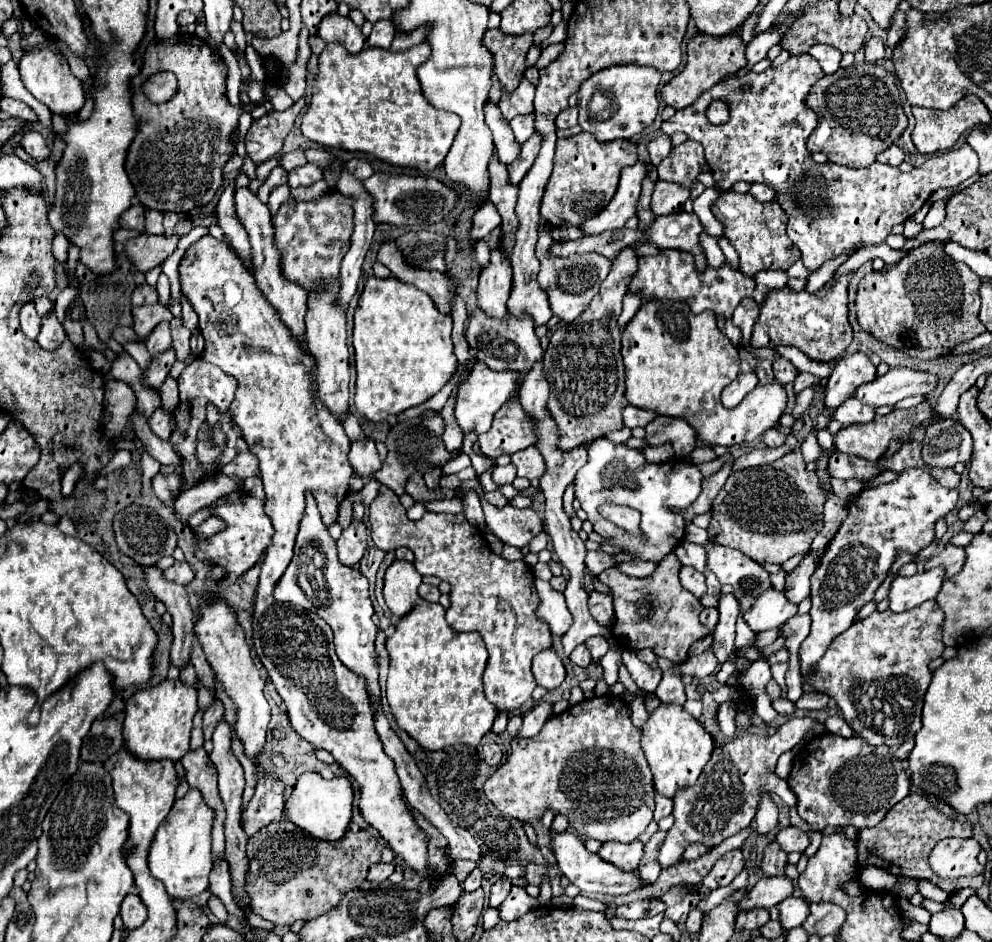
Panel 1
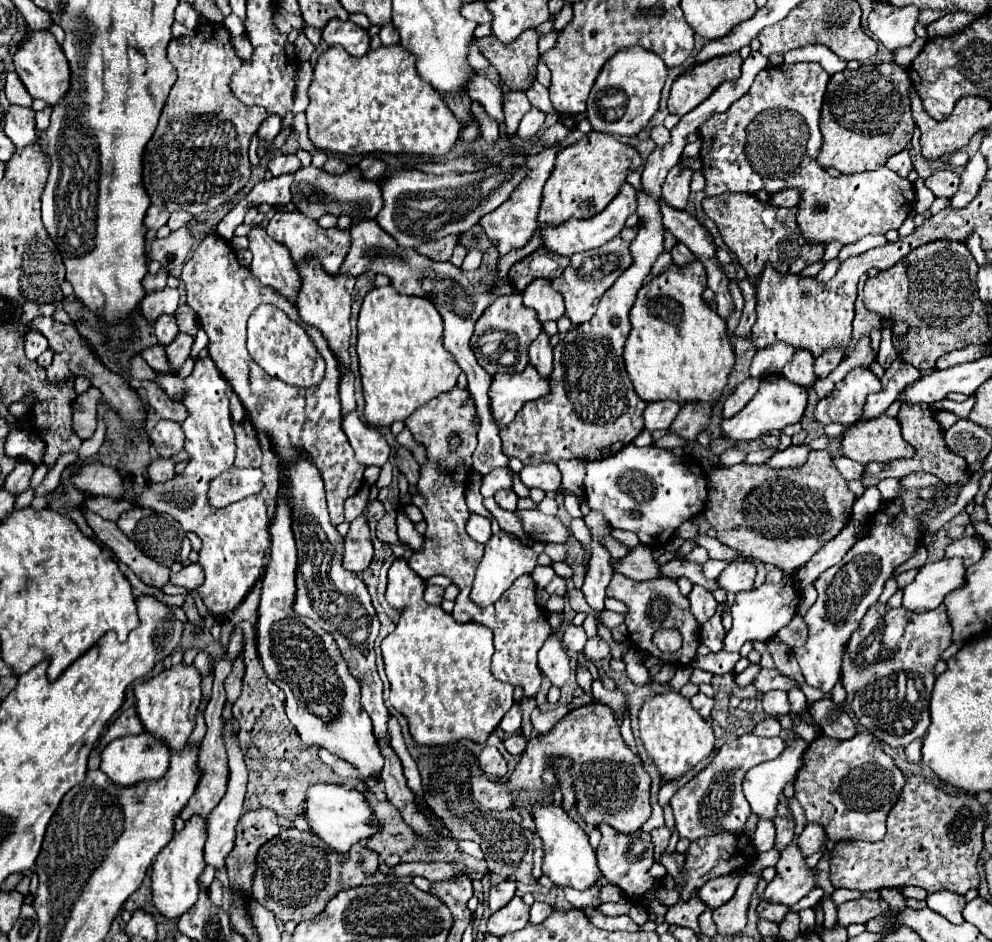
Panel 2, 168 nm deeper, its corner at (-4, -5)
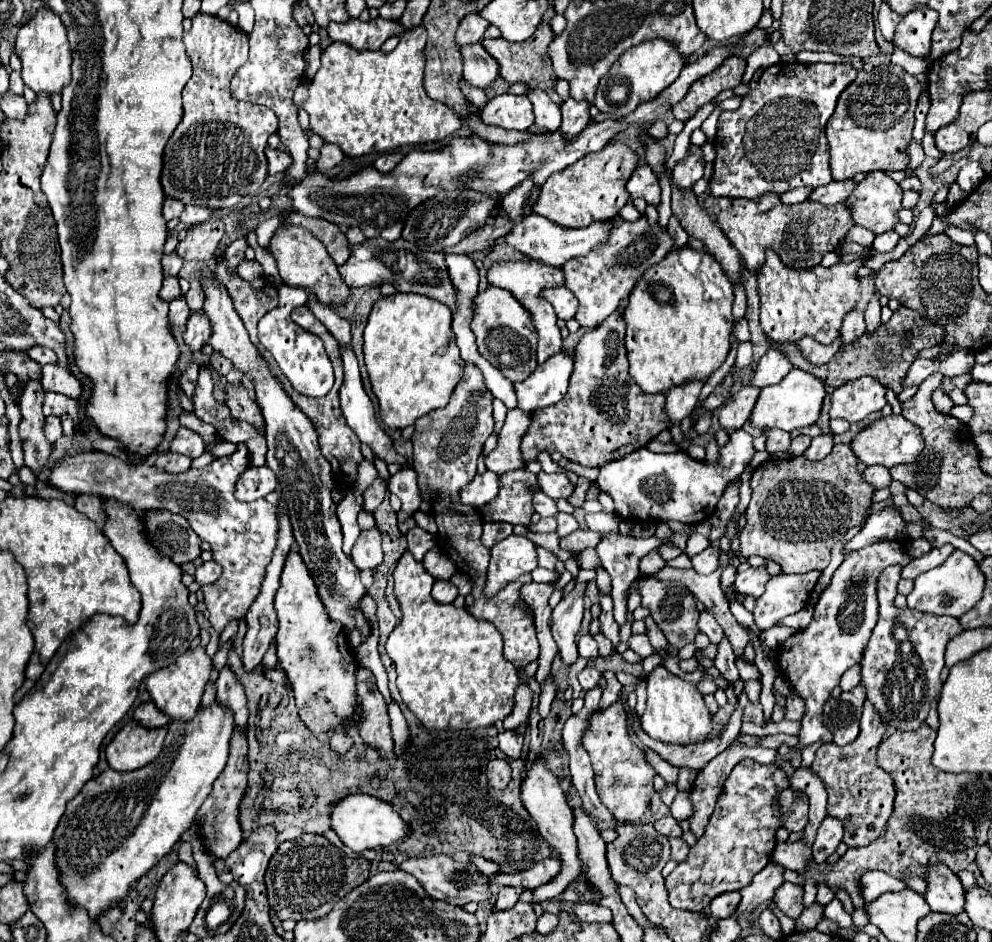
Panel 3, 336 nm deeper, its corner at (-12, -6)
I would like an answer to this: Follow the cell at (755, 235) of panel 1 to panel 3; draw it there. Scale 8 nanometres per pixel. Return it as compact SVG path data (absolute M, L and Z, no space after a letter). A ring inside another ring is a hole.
M763 194L757 200L707 196L703 206L709 214L717 216L719 228L737 248L737 252L745 260L747 270L751 272L757 272L765 264L767 248L773 248L779 254L781 262L789 268L813 268L821 262L825 252L837 250L839 242L853 226L851 214L843 204L825 206L805 200L801 204L787 206L779 200L777 194Z

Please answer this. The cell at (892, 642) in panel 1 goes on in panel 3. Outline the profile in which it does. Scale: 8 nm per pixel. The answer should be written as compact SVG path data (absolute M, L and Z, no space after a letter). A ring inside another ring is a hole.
M889 566L885 574L881 574L881 582L877 584L877 598L879 598L879 620L877 626L873 628L873 634L869 638L869 644L863 650L861 658L861 686L865 686L867 700L873 702L875 710L881 714L885 728L893 730L917 730L925 724L929 710L931 710L931 700L935 700L941 692L941 670L945 666L943 654L945 646L951 638L963 632L961 624L953 616L935 616L935 614L925 614L917 610L901 610L893 604L897 596L897 582L901 574L901 566Z

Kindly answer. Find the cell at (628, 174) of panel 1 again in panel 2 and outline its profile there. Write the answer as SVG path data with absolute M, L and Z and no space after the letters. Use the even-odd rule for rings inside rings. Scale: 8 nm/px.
M625 183L619 191L619 195L615 197L615 201L611 201L605 211L601 211L599 215L591 217L591 219L569 219L565 221L565 225L557 225L557 227L541 227L541 243L543 249L553 253L553 255L561 255L561 257L571 257L573 253L579 251L589 251L589 249L597 249L603 243L611 241L617 233L621 233L621 229L625 227L625 219L635 213L637 209L637 193L635 189Z

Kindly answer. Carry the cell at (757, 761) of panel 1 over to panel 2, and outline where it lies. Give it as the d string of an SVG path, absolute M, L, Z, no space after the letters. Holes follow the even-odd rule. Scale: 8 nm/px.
M753 733L737 737L733 741L725 741L717 757L671 797L671 807L673 807L679 837L695 841L699 837L715 835L721 831L741 833L745 829L747 817L751 815L749 803L741 791L743 777L751 767L779 757L783 747L785 741L781 737L767 739L767 737L757 737Z

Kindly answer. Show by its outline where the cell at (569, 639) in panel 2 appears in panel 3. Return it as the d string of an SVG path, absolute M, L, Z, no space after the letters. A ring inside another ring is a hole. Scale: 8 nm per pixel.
M583 634L583 636L579 636L579 642L577 642L577 646L579 646L579 656L583 656L583 658L597 658L599 654L597 654L597 642L595 642L595 638L591 636L591 634Z

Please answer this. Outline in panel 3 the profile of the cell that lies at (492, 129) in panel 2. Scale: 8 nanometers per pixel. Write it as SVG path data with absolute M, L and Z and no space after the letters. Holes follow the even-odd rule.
M463 80L463 94L481 110L485 104L487 104L487 96L483 90L477 90L475 86L469 86L465 80Z

